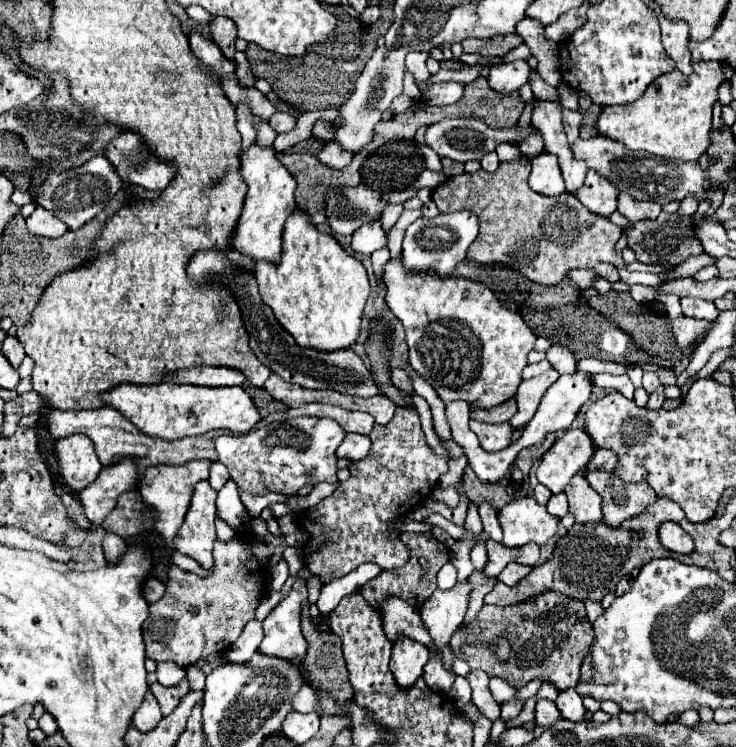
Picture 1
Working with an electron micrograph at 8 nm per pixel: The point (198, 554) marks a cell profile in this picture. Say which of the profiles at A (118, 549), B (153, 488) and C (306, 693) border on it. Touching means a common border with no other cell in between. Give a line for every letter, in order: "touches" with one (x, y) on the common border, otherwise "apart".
A: apart
B: touches (187, 511)
C: apart

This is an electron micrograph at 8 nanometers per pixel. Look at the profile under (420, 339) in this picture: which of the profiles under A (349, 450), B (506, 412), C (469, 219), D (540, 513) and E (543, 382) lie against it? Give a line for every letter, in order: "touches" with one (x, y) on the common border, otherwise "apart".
A: apart
B: touches (490, 407)
C: touches (423, 270)
D: apart
E: touches (517, 388)

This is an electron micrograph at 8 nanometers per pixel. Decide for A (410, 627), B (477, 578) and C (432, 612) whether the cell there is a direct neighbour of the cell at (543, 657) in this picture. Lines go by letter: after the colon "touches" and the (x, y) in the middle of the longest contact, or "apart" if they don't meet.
A: touches (451, 649)
B: touches (477, 615)
C: touches (454, 631)

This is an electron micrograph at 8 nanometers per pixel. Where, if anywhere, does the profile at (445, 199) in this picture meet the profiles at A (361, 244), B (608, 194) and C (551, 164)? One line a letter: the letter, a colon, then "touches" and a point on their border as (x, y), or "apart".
A: apart
B: touches (589, 209)
C: touches (537, 191)

